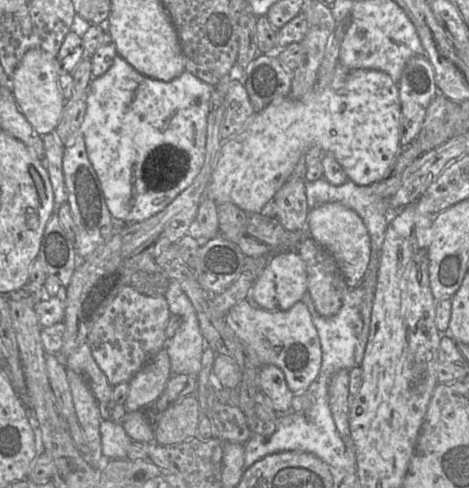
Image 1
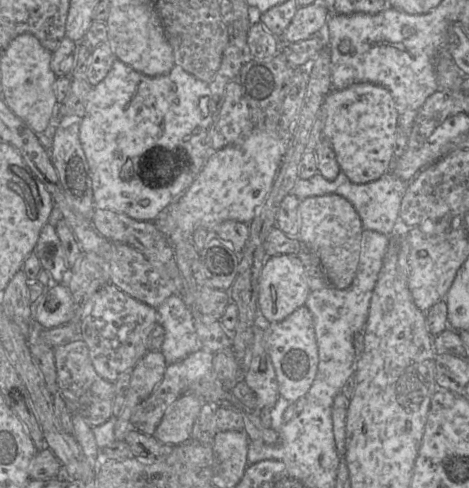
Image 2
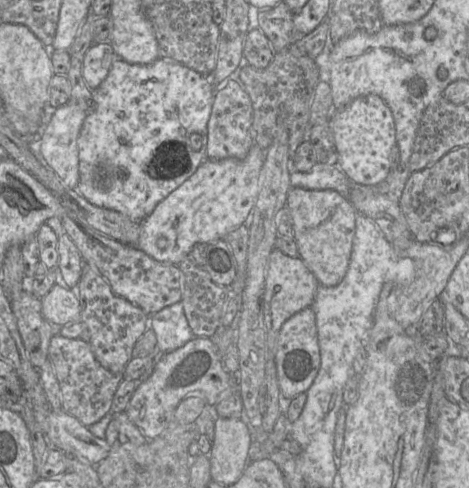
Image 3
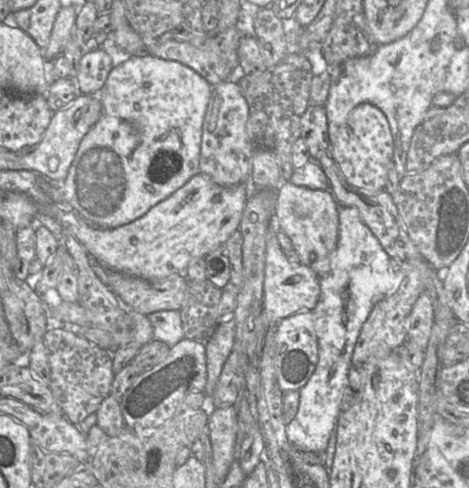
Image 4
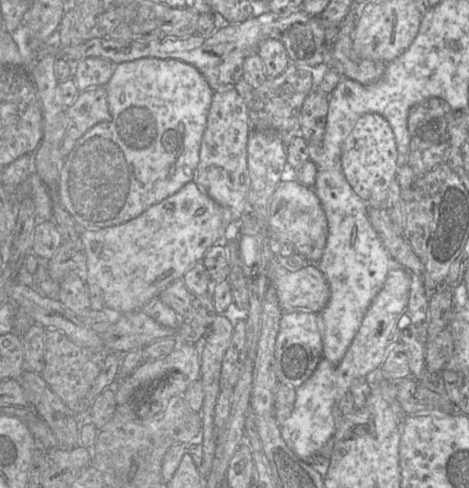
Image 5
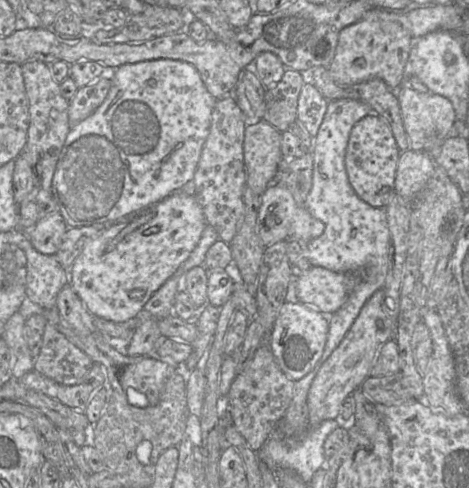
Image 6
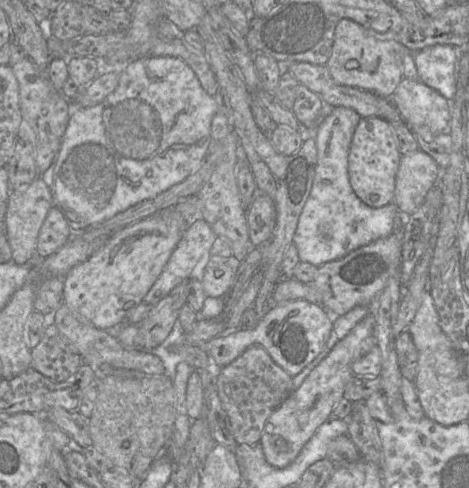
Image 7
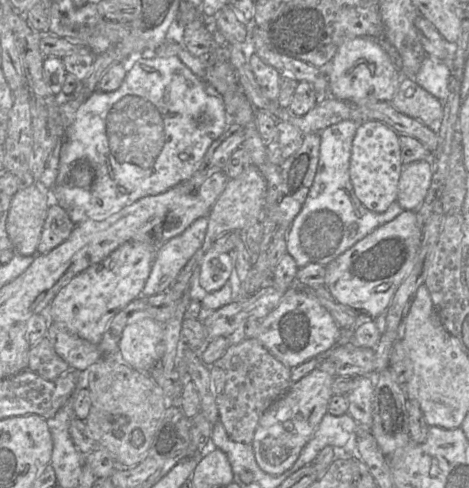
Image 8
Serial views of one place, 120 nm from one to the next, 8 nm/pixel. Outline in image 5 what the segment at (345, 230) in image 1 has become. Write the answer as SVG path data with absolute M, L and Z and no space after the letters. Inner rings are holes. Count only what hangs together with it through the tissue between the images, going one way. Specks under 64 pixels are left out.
M281 180L270 202L268 237L273 241L292 242L296 252L307 260L318 263L323 255L327 236L327 217L313 188L297 180Z

